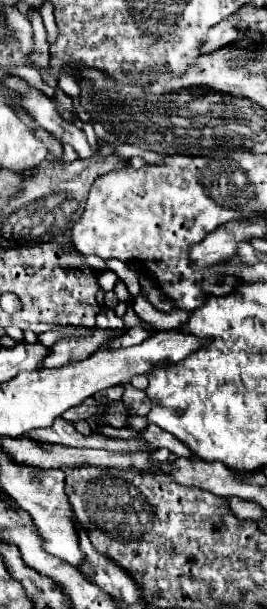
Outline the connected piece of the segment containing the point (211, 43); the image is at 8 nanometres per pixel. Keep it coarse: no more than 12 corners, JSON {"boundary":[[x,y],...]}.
{"boundary":[[222,23],[208,31],[202,53],[212,53],[240,37],[234,25]]}

